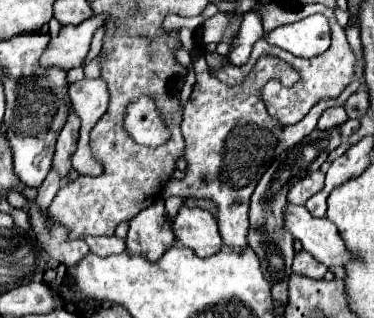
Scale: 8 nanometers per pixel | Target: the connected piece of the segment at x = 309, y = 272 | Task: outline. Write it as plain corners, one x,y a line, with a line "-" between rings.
304,249
298,251
294,255
294,267
292,267
294,273
298,275
304,275
304,277
312,277
312,279
322,279
324,273
328,271
326,265
322,265
320,261
316,261
310,253
306,253

